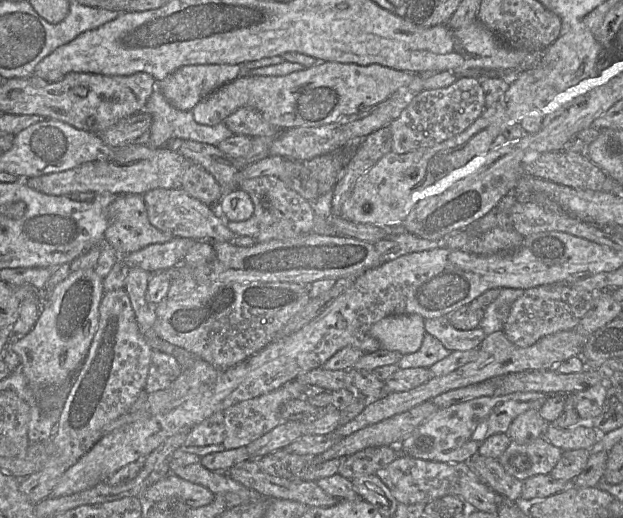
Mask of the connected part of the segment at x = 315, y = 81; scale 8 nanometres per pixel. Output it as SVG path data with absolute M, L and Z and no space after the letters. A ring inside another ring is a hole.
M324 62L319 65L293 72L285 76L255 76L241 75L203 98L193 109L194 120L201 125L216 126L243 107L259 111L262 117L279 130L297 127L319 127L338 121L341 117L349 116L367 110L386 100L399 88L411 83L415 76L423 79L424 90L445 88L455 83L459 78L450 71L413 73L396 70L379 64L366 66L354 63Z

